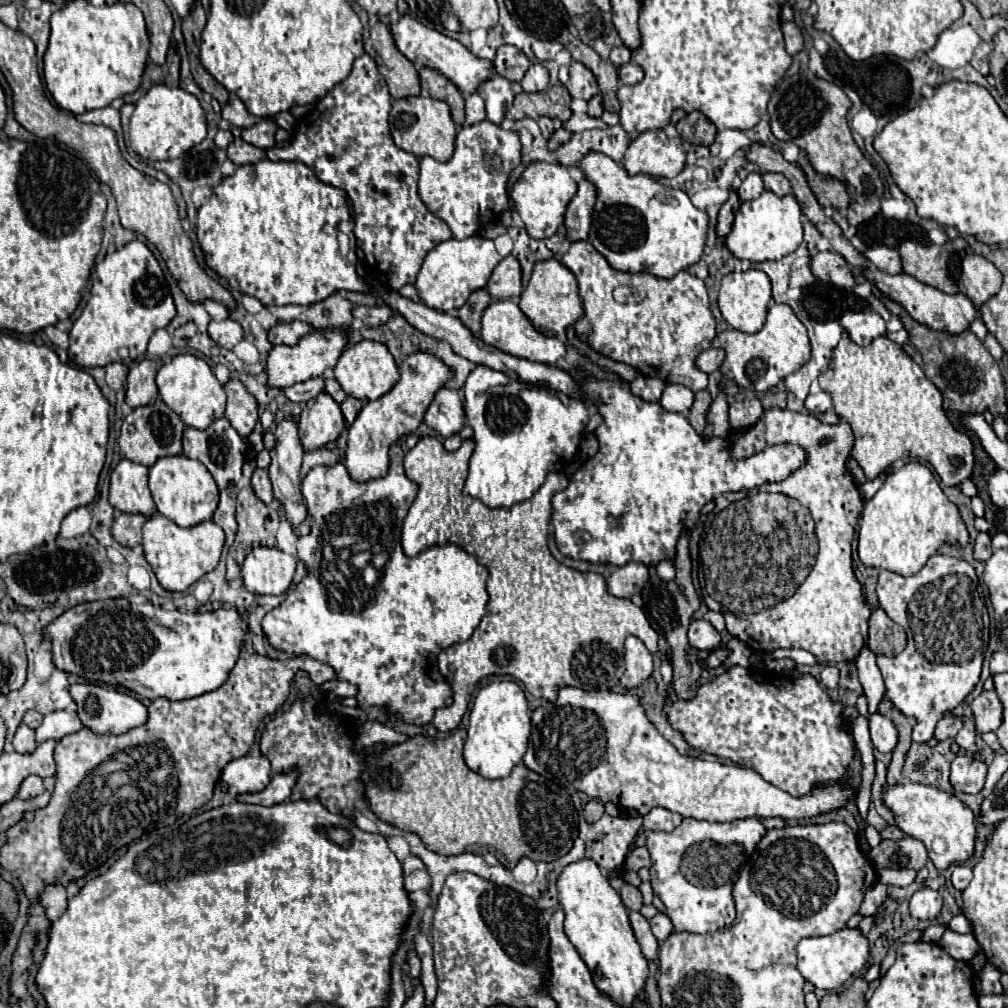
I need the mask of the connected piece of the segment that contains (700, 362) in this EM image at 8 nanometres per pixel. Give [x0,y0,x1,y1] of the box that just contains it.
[697,347,725,373]

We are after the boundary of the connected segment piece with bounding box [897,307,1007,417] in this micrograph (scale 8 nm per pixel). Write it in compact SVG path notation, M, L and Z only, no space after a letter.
M901 307L897 309L899 309L897 315L901 317L903 325L909 325L905 327L909 333L909 339L925 341L925 343L913 343L913 345L923 357L927 379L931 379L943 395L943 409L963 411L963 413L983 413L985 409L989 409L993 417L1007 413L1005 385L1003 385L999 365L971 331L965 331L961 335L951 335L947 331L933 331L911 317L903 319L907 317L907 313L903 313Z

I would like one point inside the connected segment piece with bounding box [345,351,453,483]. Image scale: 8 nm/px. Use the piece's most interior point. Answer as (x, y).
(381, 423)

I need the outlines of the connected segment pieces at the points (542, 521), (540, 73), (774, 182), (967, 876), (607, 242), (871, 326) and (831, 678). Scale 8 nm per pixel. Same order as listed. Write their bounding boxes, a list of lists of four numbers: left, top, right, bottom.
[[401,437,667,731],[521,63,549,93],[761,173,791,195],[951,865,973,891],[581,153,709,279],[841,308,887,347],[821,665,841,689]]

